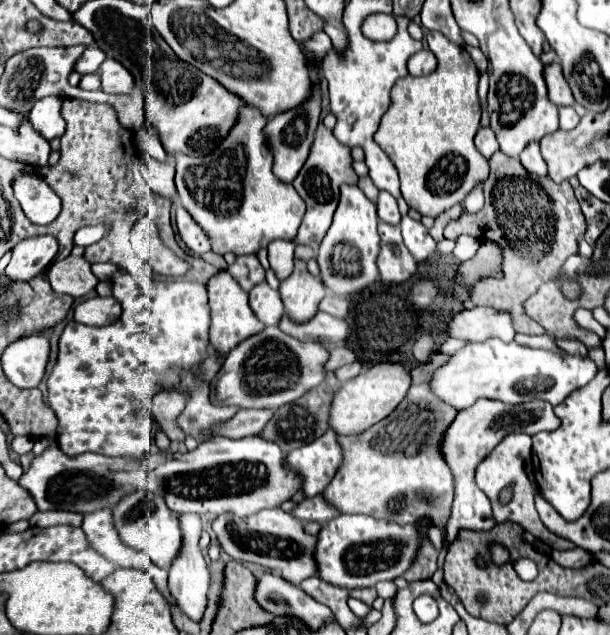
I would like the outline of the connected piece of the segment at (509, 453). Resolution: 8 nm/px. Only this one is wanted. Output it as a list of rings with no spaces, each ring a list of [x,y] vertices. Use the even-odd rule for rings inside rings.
[[[509,434],[501,440],[501,444],[475,468],[475,484],[489,496],[491,504],[495,506],[495,518],[497,522],[505,522],[505,520],[513,520],[517,524],[521,524],[523,528],[527,528],[529,534],[533,534],[537,540],[545,542],[547,546],[555,548],[555,550],[571,550],[575,548],[569,540],[549,532],[545,528],[545,524],[539,520],[539,514],[533,506],[533,492],[531,492],[531,481],[525,474],[525,462],[531,458],[531,436],[527,434]],[[511,488],[511,500],[507,504],[499,502],[499,494],[501,490]]]

